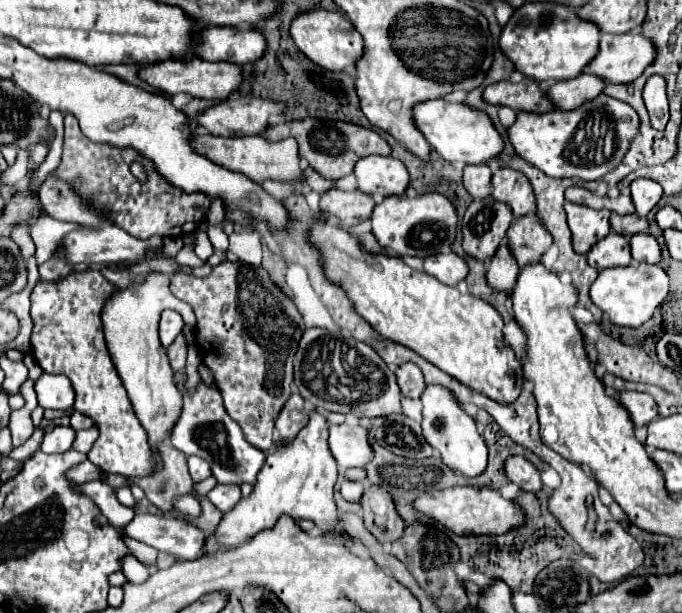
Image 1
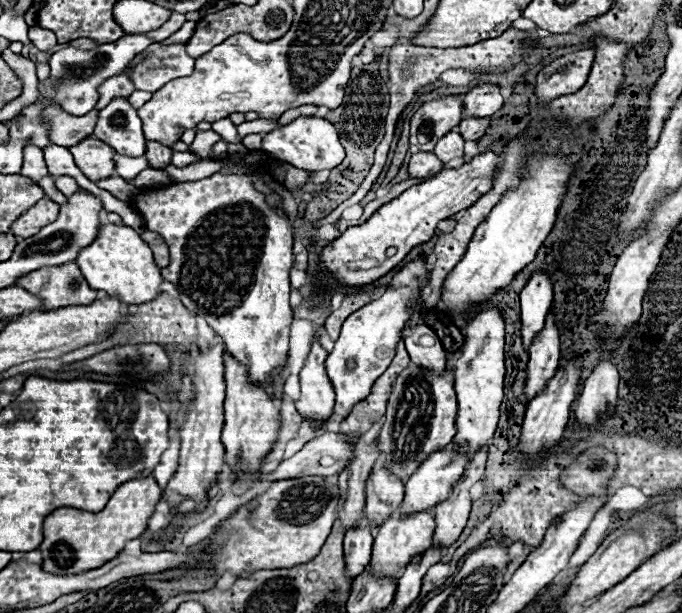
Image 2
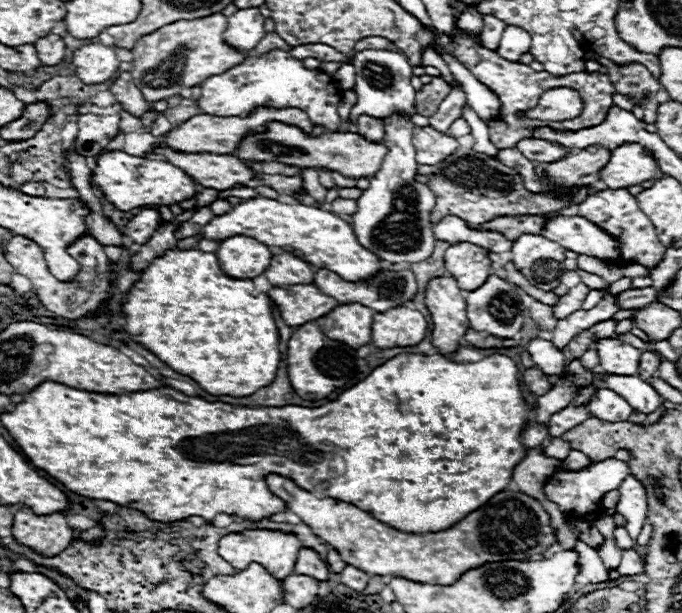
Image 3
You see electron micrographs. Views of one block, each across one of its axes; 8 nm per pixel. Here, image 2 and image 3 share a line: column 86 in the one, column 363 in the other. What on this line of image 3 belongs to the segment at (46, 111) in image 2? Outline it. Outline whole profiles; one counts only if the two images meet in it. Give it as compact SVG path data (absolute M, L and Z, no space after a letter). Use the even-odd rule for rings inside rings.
M360 116L358 118L358 134L370 142L380 142L384 138L384 122L374 120L372 116Z

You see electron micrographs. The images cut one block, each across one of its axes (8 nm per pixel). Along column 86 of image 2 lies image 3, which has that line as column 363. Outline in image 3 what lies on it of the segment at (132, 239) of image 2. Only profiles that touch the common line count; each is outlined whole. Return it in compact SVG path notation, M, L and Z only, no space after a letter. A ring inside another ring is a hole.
M254 198L244 200L234 206L228 214L216 216L202 228L202 236L210 240L226 240L234 234L246 234L256 238L266 246L280 246L286 252L294 252L294 256L302 256L302 260L310 260L314 268L328 268L338 272L344 280L350 282L370 282L380 272L380 258L374 252L362 248L352 226L338 218L334 212L322 208L306 208L304 204L282 204L275 199Z

